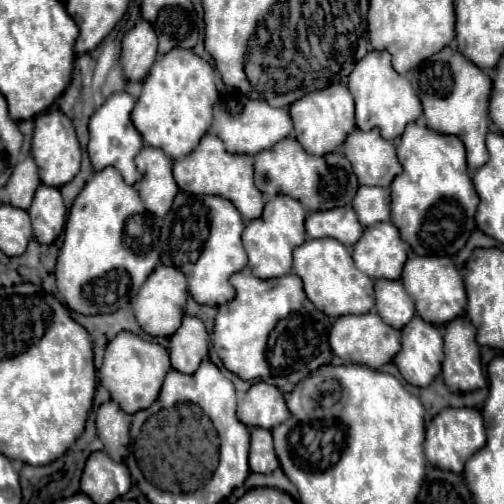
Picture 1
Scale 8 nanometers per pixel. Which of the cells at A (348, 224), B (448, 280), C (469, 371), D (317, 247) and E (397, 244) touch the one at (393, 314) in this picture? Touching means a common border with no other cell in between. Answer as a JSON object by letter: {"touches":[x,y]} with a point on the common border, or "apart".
{"A":"apart","B":{"touches":[409,295]},"C":"apart","D":{"touches":[374,294]},"E":{"touches":[387,279]}}

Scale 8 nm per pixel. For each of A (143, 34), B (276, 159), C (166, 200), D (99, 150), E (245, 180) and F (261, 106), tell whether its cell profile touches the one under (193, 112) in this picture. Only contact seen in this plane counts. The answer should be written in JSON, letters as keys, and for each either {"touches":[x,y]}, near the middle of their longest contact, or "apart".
{"A":{"touches":[149,71]},"B":"apart","C":{"touches":[160,149]},"D":{"touches":[134,124]},"E":{"touches":[193,148]},"F":{"touches":[211,122]}}

